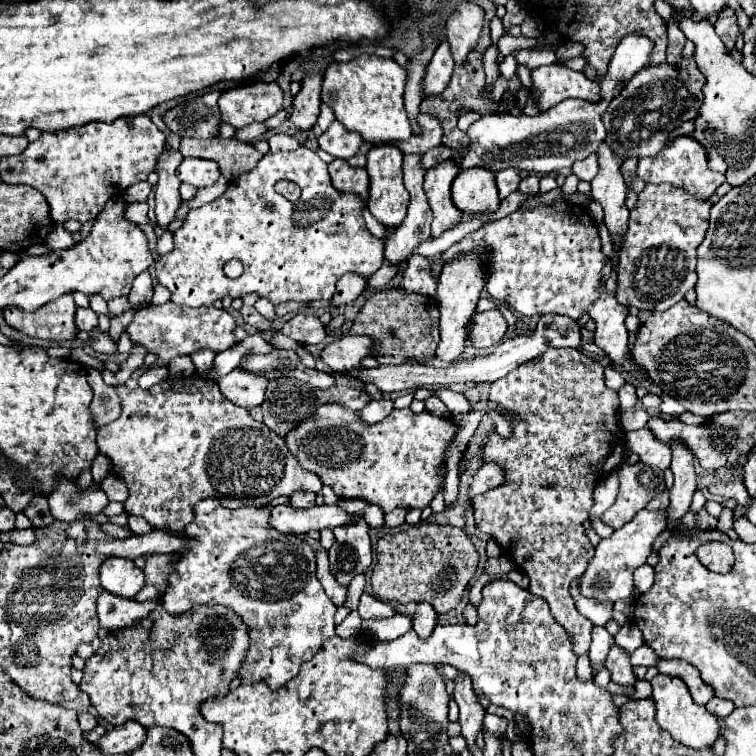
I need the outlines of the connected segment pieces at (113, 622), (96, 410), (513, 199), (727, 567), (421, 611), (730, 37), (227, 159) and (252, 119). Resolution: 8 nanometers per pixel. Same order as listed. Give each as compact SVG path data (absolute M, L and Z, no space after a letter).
M100 593L98 597L98 617L100 627L106 631L118 631L138 625L156 609L154 601L136 603L134 599L122 601L120 597L110 597L110 593Z
M88 369L88 383L94 391L94 401L90 407L92 407L92 413L96 419L96 427L102 427L102 423L106 425L120 415L120 411L122 411L120 397L116 393L116 387L106 385L102 381L102 373L98 369Z
M514 191L514 193L510 193L506 199L502 199L502 203L500 203L500 207L494 211L494 213L484 213L486 217L488 217L488 221L492 223L492 221L498 221L498 219L502 219L502 217L508 217L510 213L514 213L522 203L526 203L528 199L532 199L534 195L526 195L526 193L520 193L520 191Z
M704 543L698 547L696 557L714 573L728 573L734 565L734 553L724 543Z
M418 603L416 605L416 611L414 611L414 617L412 617L412 625L414 625L414 631L420 635L420 637L428 637L436 625L436 611L430 603Z
M722 9L718 13L718 21L716 21L716 33L720 37L724 37L724 45L728 49L734 49L736 37L740 35L740 27L736 23L736 13L734 9Z
M182 139L180 153L184 157L212 159L218 163L220 173L234 181L242 173L256 167L262 159L262 153L252 143L240 143L234 139Z
M242 83L222 93L220 117L232 127L262 123L282 109L282 89L276 83Z

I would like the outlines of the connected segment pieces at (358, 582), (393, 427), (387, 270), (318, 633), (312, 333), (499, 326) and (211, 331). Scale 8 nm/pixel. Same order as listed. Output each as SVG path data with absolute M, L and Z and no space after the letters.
M358 574L352 579L348 586L348 599L345 603L345 607L350 610L357 610L360 596L364 591L364 586L366 583L365 575Z
M326 403L326 405L322 405L310 419L302 421L302 423L296 425L292 431L288 431L286 437L284 437L284 441L286 441L288 451L290 451L290 453L298 459L298 463L302 465L302 469L306 469L306 471L318 475L320 481L322 481L324 485L332 487L338 497L342 497L342 499L362 499L362 501L366 501L366 503L370 503L370 505L378 505L384 513L390 513L390 511L394 511L396 507L402 507L402 509L424 509L424 507L428 507L428 505L432 503L434 495L436 495L436 493L440 491L440 487L444 485L444 479L446 479L446 449L448 449L448 445L452 443L452 439L456 437L456 431L458 431L458 425L454 423L452 417L438 417L438 415L434 415L434 413L430 413L430 411L412 413L410 407L406 407L406 409L394 409L394 411L392 411L386 419L382 419L380 423L368 425L368 423L364 423L364 421L358 417L358 411L346 409L346 407L338 405L338 403Z
M384 259L382 267L370 277L370 285L368 287L374 287L374 289L384 287L396 275L396 271L400 271L400 267L394 267L394 263L390 263L388 259Z
M218 499L198 501L194 505L194 521L184 527L186 537L194 539L196 545L192 545L176 563L160 603L174 617L192 613L200 605L224 605L234 611L248 627L250 635L250 647L238 669L238 679L246 685L264 681L270 689L278 689L296 677L298 667L316 655L320 647L336 635L336 605L326 597L322 585L316 579L314 549L294 533L276 531L268 521L268 507L226 509Z
M298 313L282 325L282 333L304 345L320 345L326 339L326 329L314 313Z
M498 309L476 313L472 319L472 329L468 339L474 349L486 349L502 341L502 337L506 335L506 329L508 329L508 323Z
M172 301L164 305L146 305L138 309L134 321L128 325L128 333L132 343L146 345L150 353L156 353L162 363L170 363L178 355L192 355L198 349L212 349L216 353L230 349L236 339L232 329L236 327L234 317L216 307L200 307L200 309L190 309L190 307L180 307L174 305Z

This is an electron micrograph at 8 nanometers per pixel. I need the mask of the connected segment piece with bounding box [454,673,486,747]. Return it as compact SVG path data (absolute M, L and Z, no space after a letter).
M460 673L458 679L454 681L454 699L460 707L460 725L462 725L462 735L468 741L468 747L474 745L476 733L482 729L482 719L484 719L484 709L482 705L476 701L476 695L472 691L470 679Z

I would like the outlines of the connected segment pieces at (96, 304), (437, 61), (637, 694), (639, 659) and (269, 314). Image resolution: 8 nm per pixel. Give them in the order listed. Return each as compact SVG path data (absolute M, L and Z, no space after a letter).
M89 295L88 298L90 303L90 308L96 314L108 315L110 318L113 317L113 315L108 309L107 302L104 301L101 295Z
M442 41L438 45L438 49L434 51L434 57L428 65L426 71L426 79L424 79L424 93L426 95L434 95L434 93L442 93L442 89L448 85L452 71L454 71L454 59L450 55L450 45L448 41Z
M636 681L636 685L634 685L634 693L630 693L628 695L630 699L646 699L646 697L650 697L650 683L648 681Z
M642 645L640 649L636 649L636 653L630 657L632 665L644 665L644 667L656 667L660 657L652 651L652 649L646 649L646 645Z
M258 299L258 303L256 303L254 307L256 307L256 311L258 311L262 317L266 317L266 319L270 319L270 321L274 321L274 319L276 319L274 305L272 305L268 299Z

